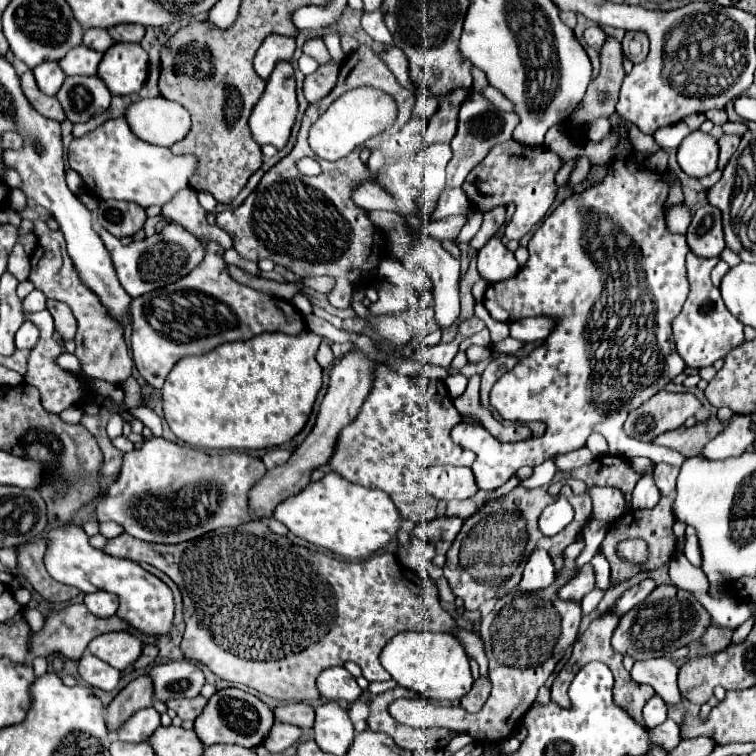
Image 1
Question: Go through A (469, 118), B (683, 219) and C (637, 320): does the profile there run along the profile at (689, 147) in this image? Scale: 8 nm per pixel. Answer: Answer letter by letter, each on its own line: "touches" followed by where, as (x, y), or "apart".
A: apart
B: apart
C: apart

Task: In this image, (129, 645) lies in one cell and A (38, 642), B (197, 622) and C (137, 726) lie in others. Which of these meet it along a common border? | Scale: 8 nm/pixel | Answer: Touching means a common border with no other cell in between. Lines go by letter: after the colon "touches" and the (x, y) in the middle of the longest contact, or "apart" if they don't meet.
A: touches (102, 634)
B: apart
C: apart

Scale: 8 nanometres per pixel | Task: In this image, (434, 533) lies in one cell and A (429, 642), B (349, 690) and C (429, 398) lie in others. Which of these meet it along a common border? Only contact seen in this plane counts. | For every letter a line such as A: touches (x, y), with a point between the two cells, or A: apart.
A: apart
B: apart
C: touches (425, 522)

